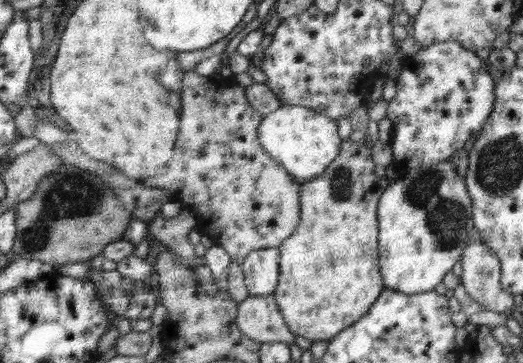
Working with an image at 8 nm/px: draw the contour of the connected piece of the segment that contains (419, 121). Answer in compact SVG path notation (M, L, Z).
M453 40L425 46L414 56L403 59L401 73L396 78L397 95L388 103L386 110L386 117L393 123L389 144L395 163L403 163L407 169L417 164L437 165L461 149L473 131L481 131L495 103L495 81L483 69L483 61L473 50L467 51L466 46Z

